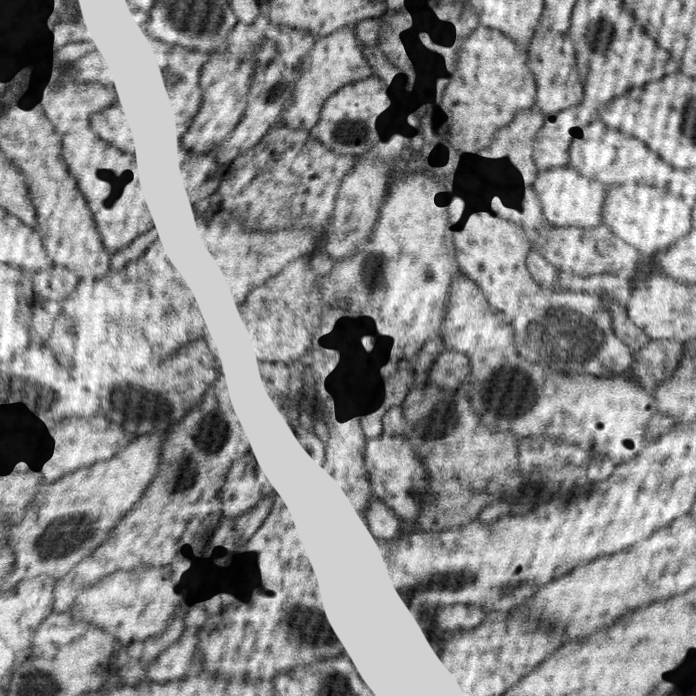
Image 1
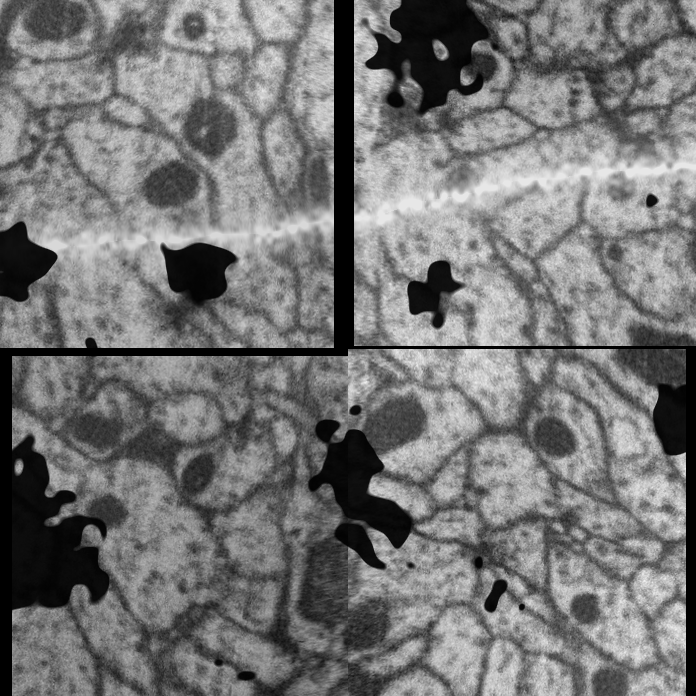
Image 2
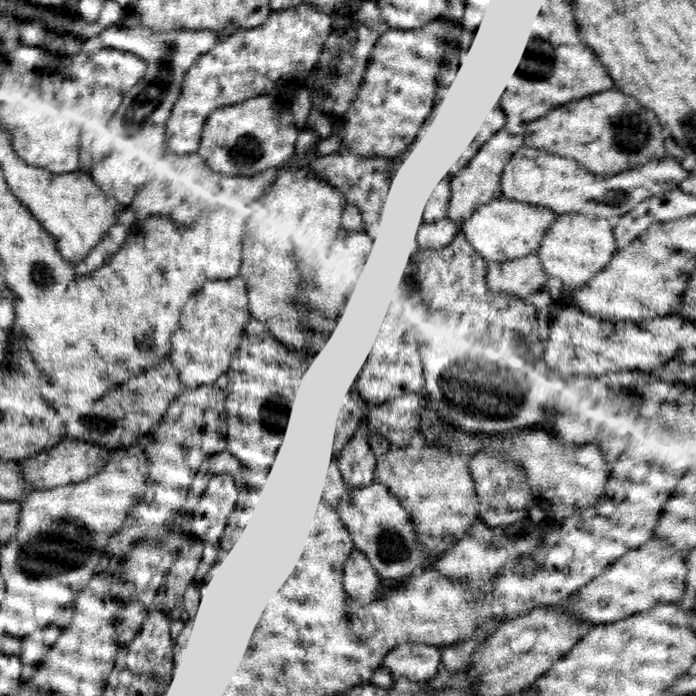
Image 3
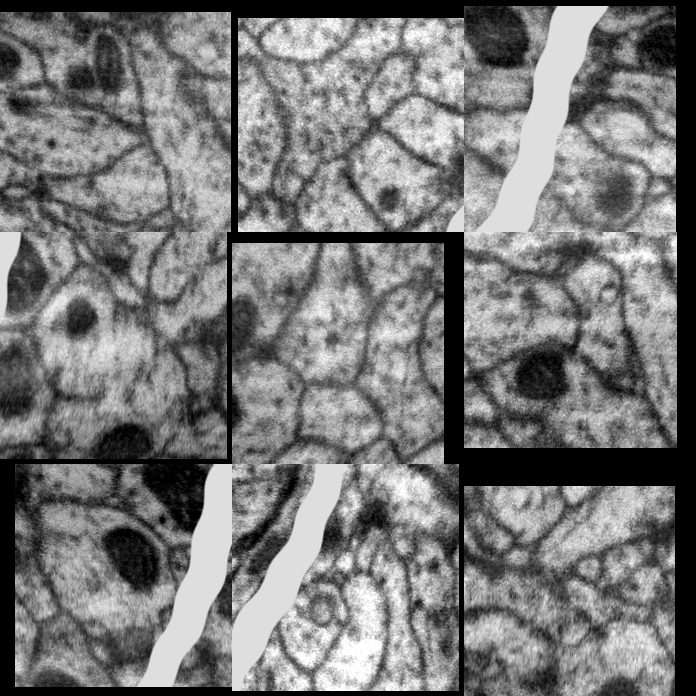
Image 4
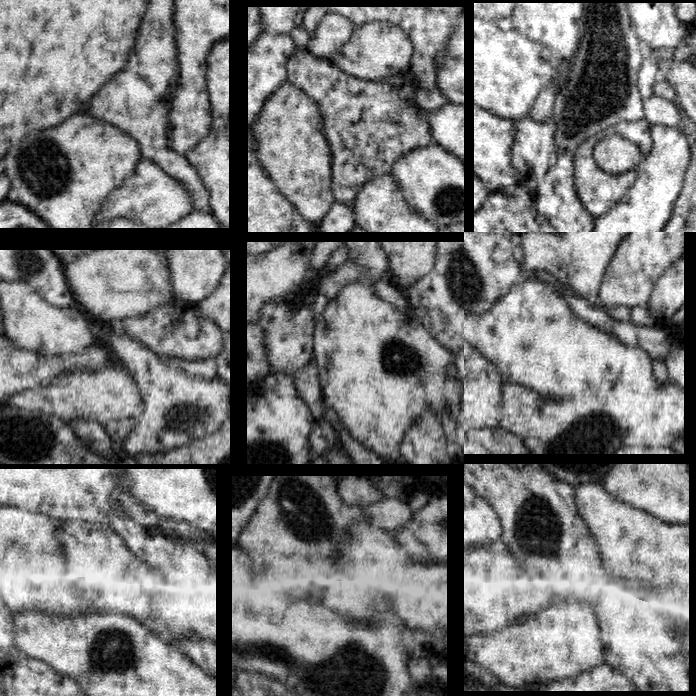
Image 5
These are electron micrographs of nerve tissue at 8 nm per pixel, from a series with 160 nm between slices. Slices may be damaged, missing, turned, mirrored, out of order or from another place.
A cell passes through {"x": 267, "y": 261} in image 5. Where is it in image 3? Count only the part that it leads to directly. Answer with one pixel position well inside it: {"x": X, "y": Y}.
{"x": 440, "y": 234}

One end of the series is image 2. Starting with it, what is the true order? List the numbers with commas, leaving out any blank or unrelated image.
2, 3, 1, 5, 4

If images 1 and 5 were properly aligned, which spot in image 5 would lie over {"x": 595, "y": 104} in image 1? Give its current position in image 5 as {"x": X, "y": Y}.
{"x": 152, "y": 152}

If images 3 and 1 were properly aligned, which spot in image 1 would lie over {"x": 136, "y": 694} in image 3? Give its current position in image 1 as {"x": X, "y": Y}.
{"x": 146, "y": 678}

